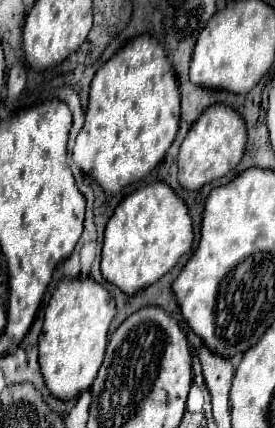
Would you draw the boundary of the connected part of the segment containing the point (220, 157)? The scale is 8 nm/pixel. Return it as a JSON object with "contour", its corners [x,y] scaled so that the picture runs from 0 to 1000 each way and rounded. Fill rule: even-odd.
{"contour":[[[764,245],[720,283],[691,297],[691,311],[669,320],[655,343],[655,371],[647,371],[647,423],[669,442],[713,446],[735,432],[815,414],[836,395],[851,395],[895,348],[902,301],[887,278],[829,245]]]}

